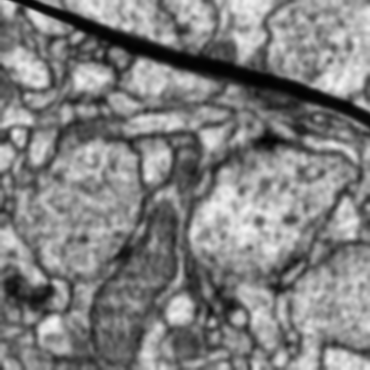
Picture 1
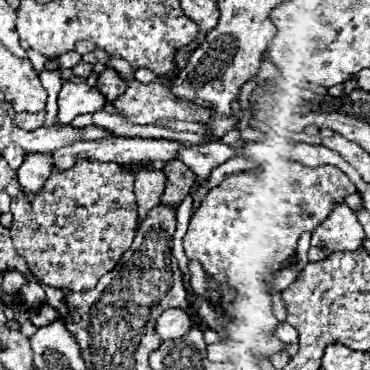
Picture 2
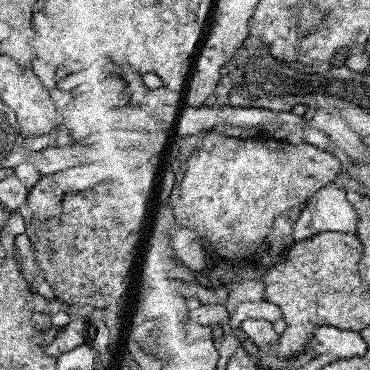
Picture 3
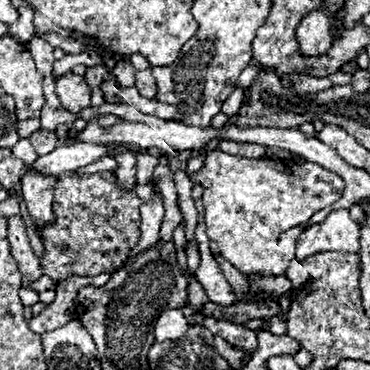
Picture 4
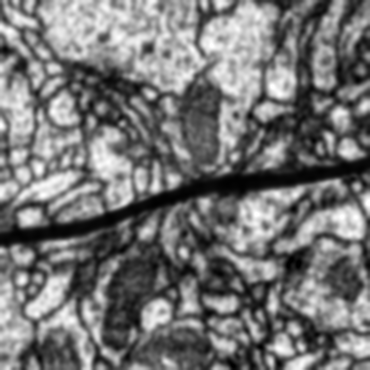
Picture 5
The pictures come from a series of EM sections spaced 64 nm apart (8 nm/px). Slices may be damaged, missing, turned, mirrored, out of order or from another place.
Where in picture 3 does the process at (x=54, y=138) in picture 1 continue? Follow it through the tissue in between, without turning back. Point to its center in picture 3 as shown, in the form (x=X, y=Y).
(x=45, y=201)

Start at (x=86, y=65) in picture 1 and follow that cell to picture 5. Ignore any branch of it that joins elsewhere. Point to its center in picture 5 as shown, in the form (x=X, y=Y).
(x=63, y=107)

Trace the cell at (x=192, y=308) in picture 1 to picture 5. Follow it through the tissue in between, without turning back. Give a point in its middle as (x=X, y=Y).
(x=159, y=312)

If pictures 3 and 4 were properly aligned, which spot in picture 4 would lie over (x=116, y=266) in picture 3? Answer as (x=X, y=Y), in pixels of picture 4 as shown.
(x=103, y=244)

